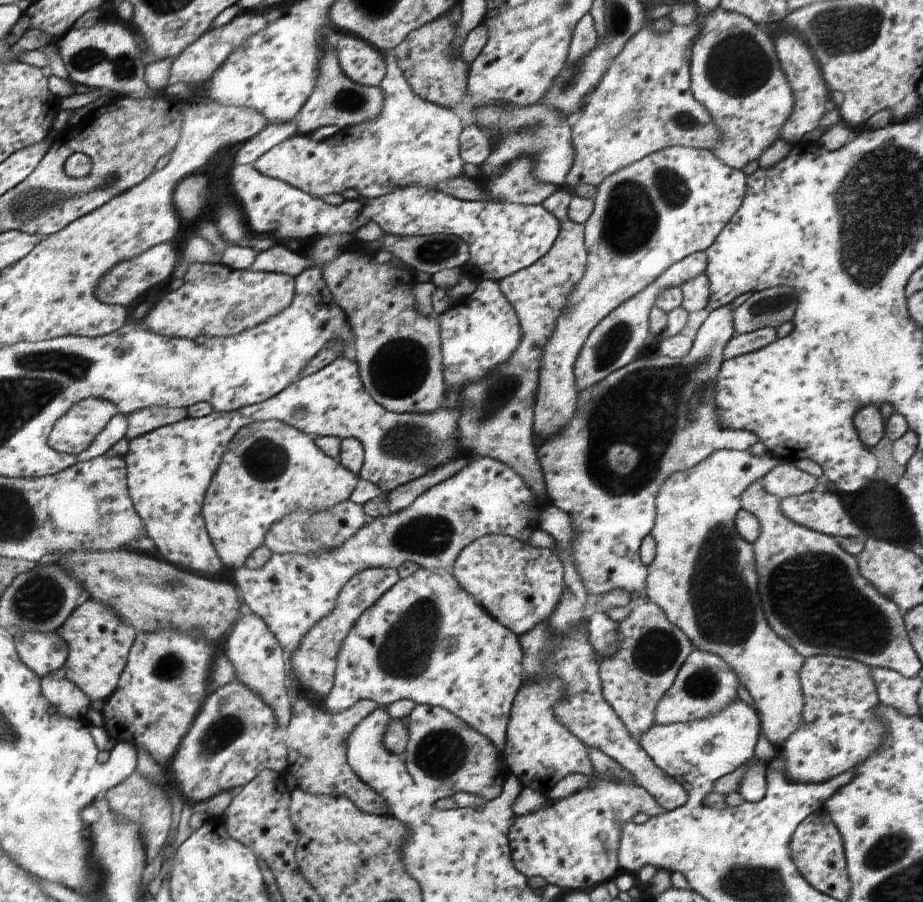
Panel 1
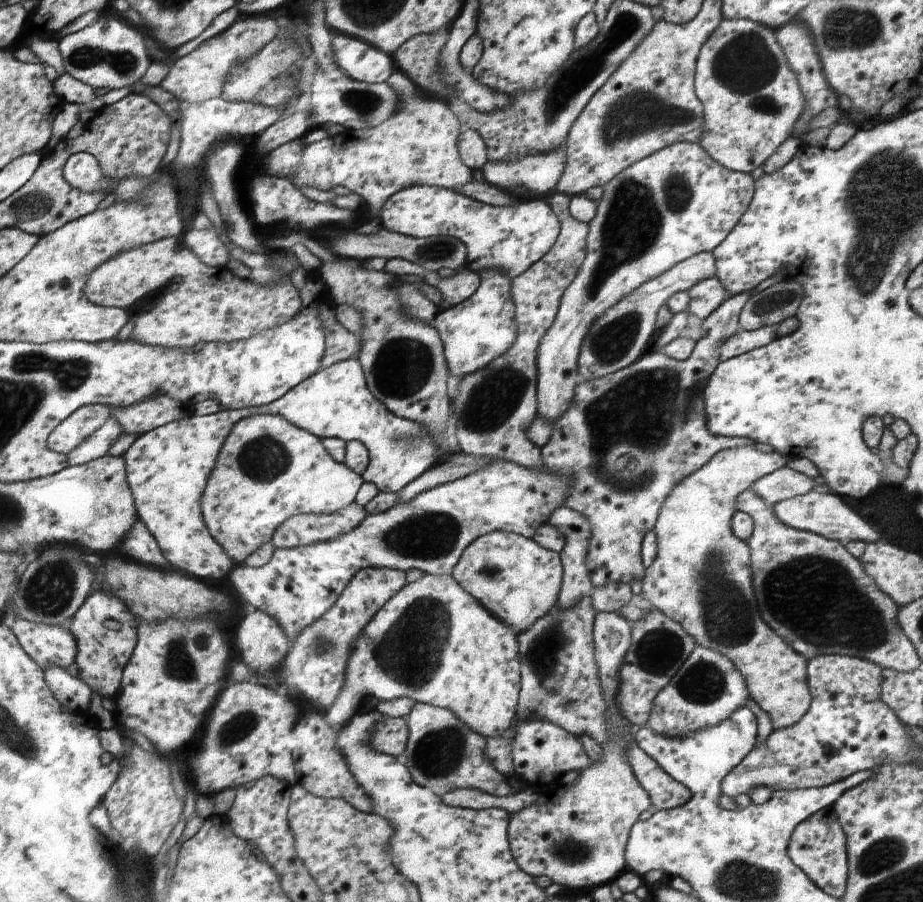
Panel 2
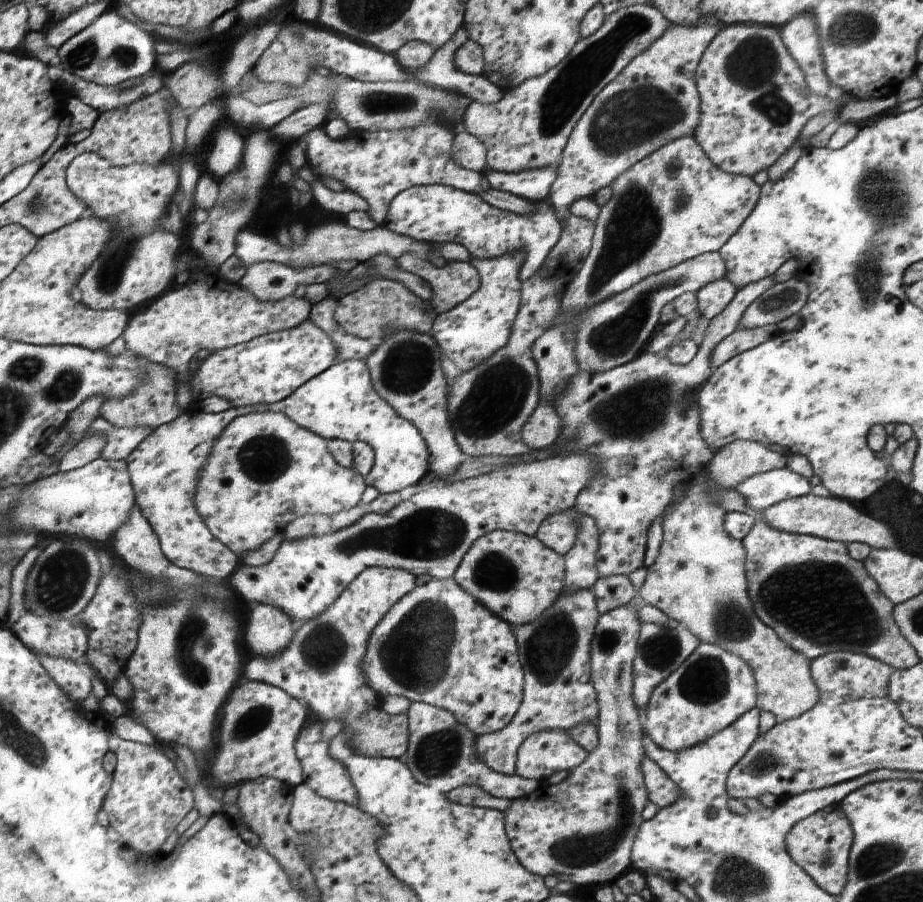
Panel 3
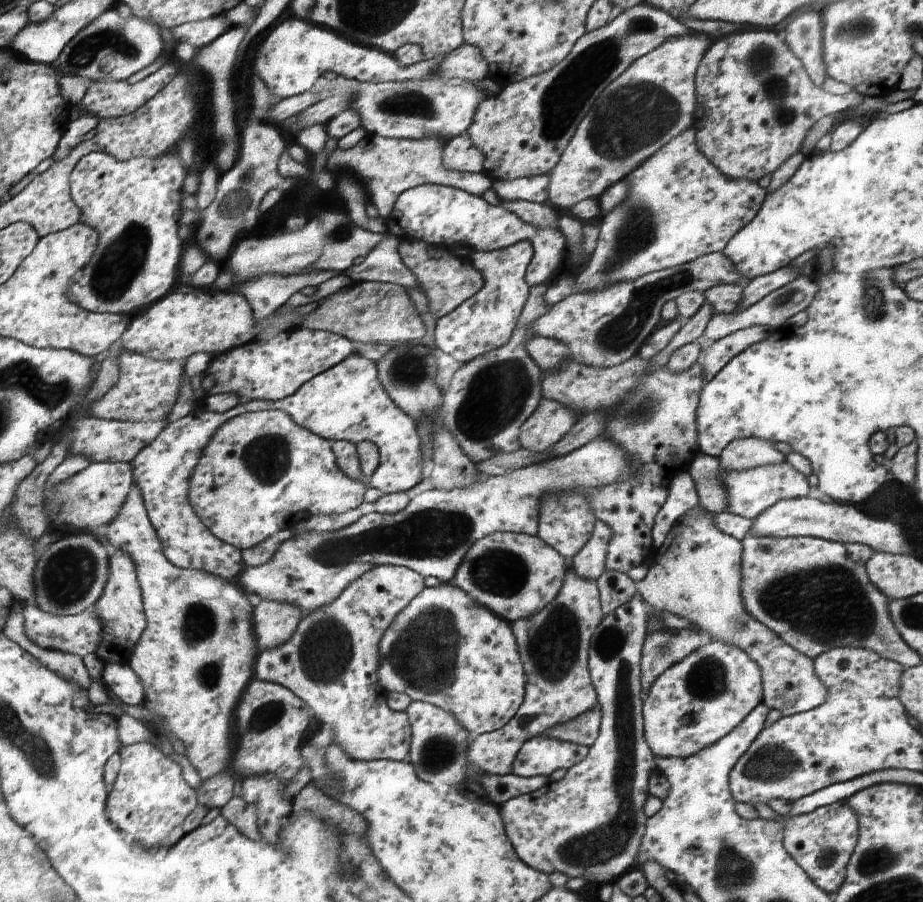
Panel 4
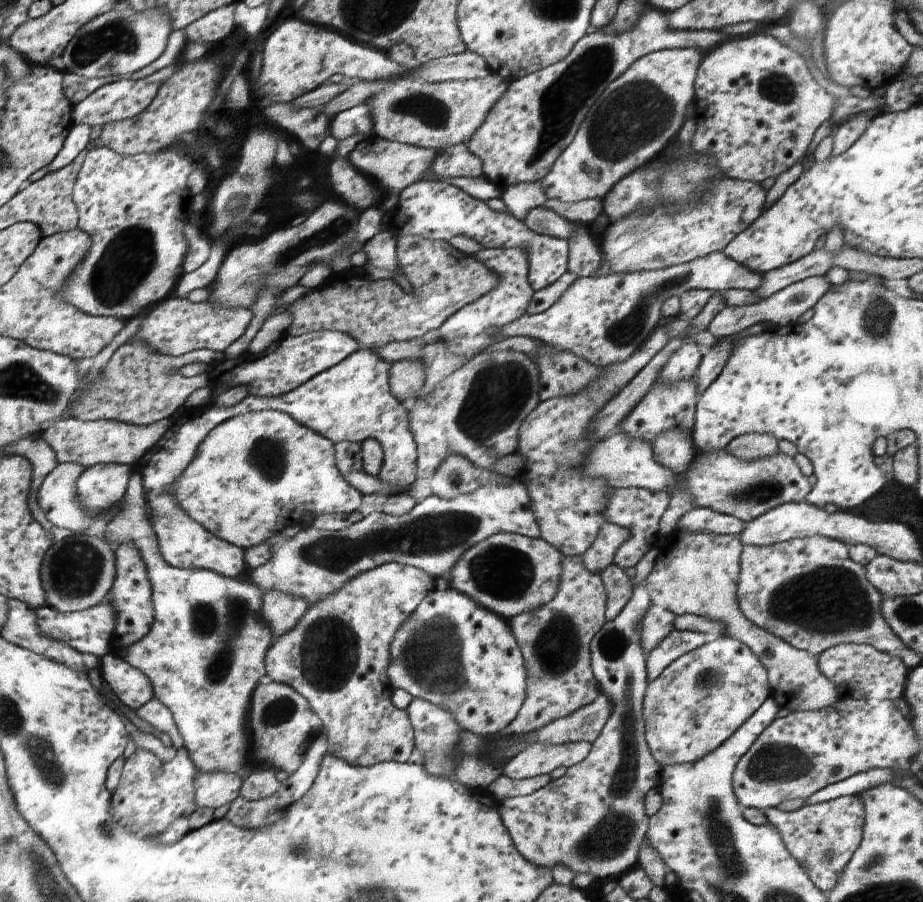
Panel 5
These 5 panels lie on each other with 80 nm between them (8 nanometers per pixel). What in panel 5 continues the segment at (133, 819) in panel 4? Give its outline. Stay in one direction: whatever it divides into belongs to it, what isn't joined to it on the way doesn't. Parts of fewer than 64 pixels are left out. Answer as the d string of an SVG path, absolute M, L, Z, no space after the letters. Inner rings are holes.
M136 746L133 753L126 756L116 790L111 793L114 818L122 820L124 816L130 816L134 829L141 831L144 826L150 826L151 835L148 837L160 838L174 820L180 816L188 817L197 809L193 785L197 772L186 747L177 750L174 759L162 762L151 751Z

